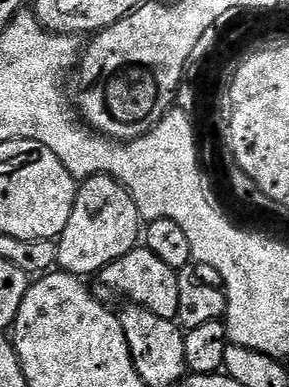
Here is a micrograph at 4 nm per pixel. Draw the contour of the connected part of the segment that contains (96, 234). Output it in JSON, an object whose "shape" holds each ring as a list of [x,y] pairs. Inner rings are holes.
{"shape":[[[96,173],[78,184],[71,219],[67,219],[67,227],[63,227],[56,240],[57,265],[66,273],[89,279],[92,273],[93,276],[100,274],[101,270],[115,263],[115,259],[138,248],[142,233],[143,222],[135,207],[135,199],[131,199],[121,182],[105,173]]]}

